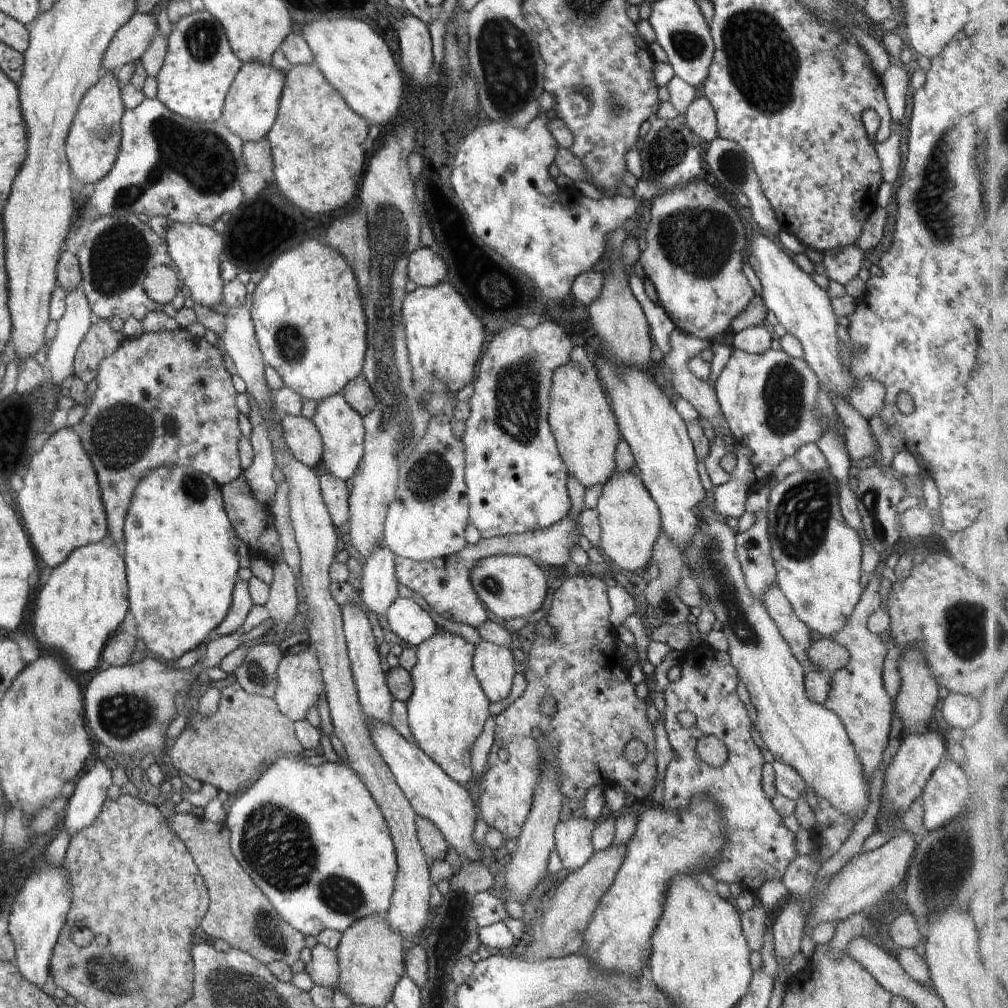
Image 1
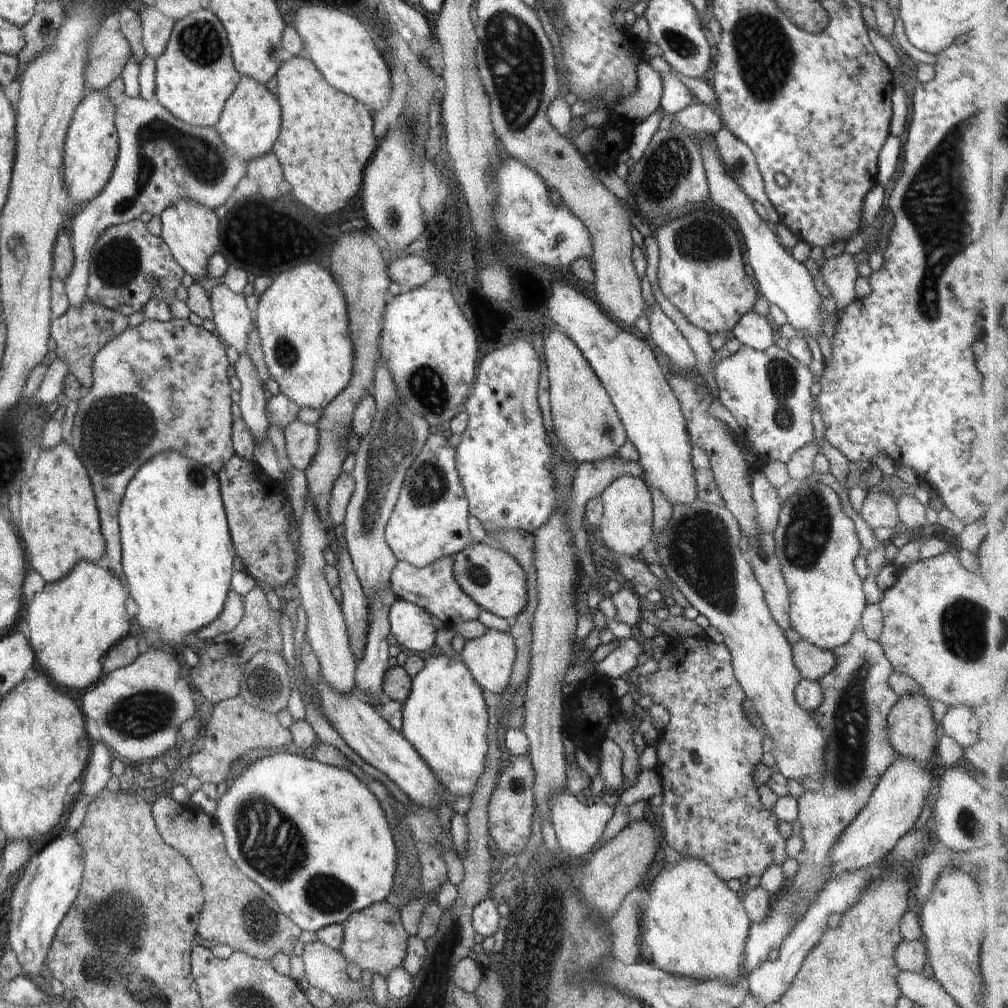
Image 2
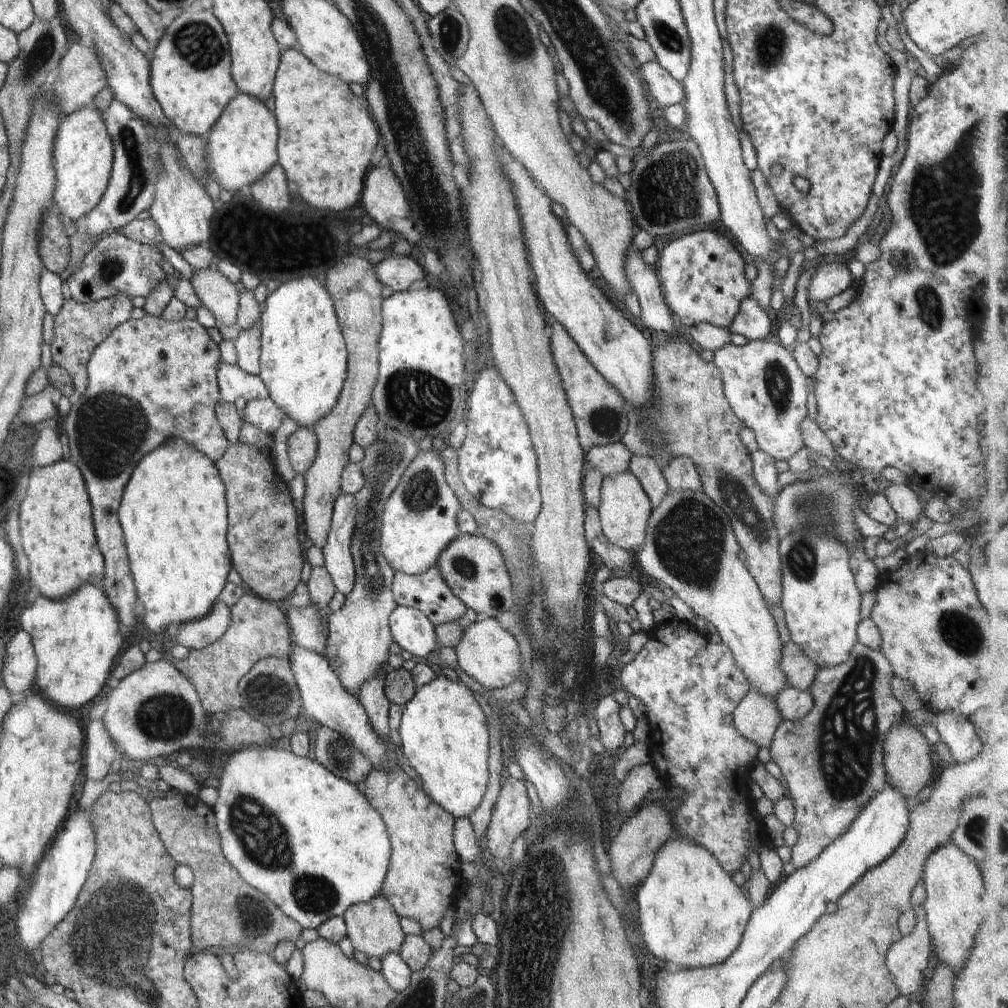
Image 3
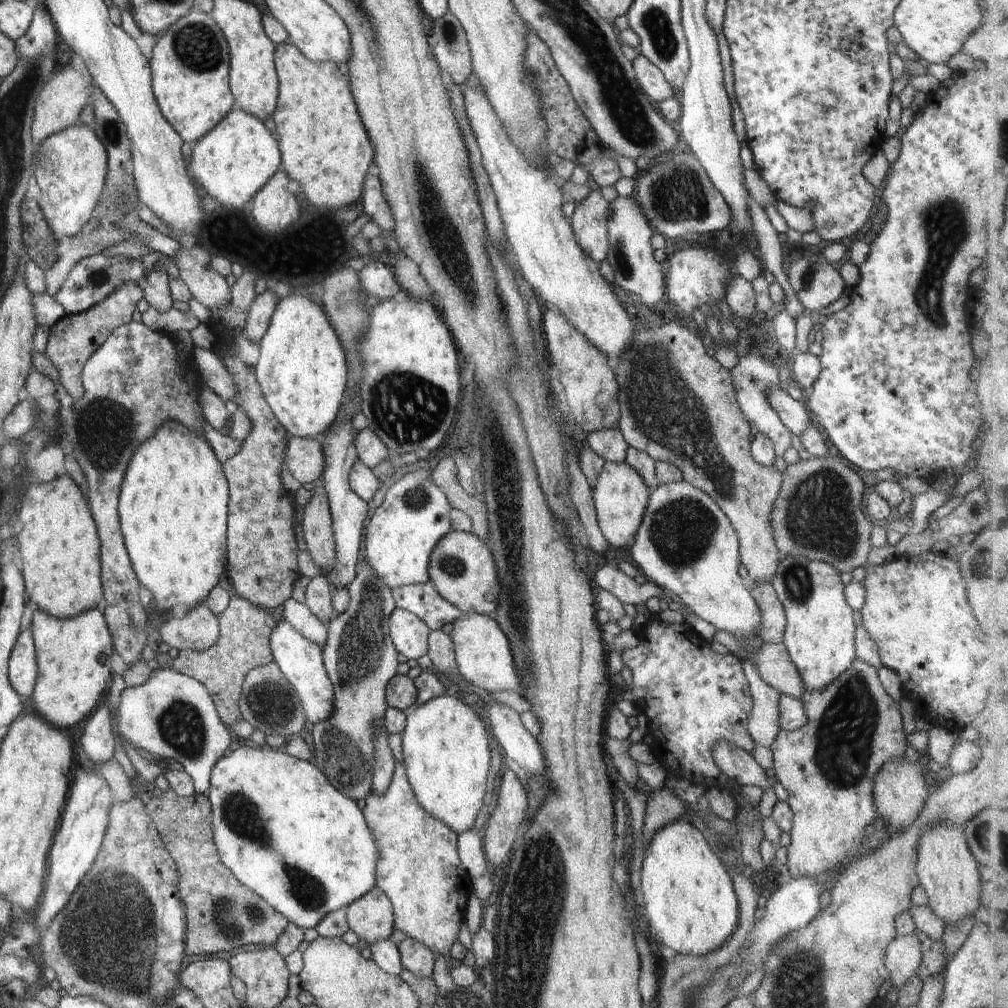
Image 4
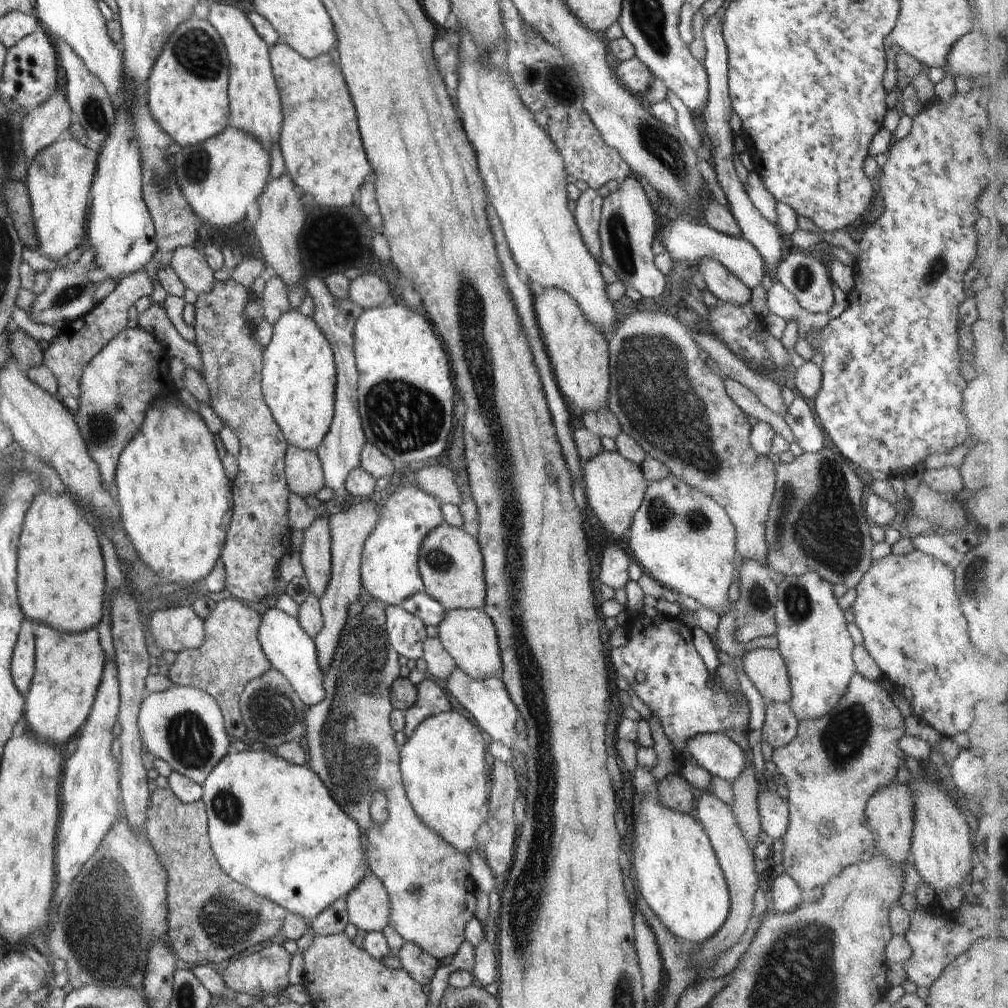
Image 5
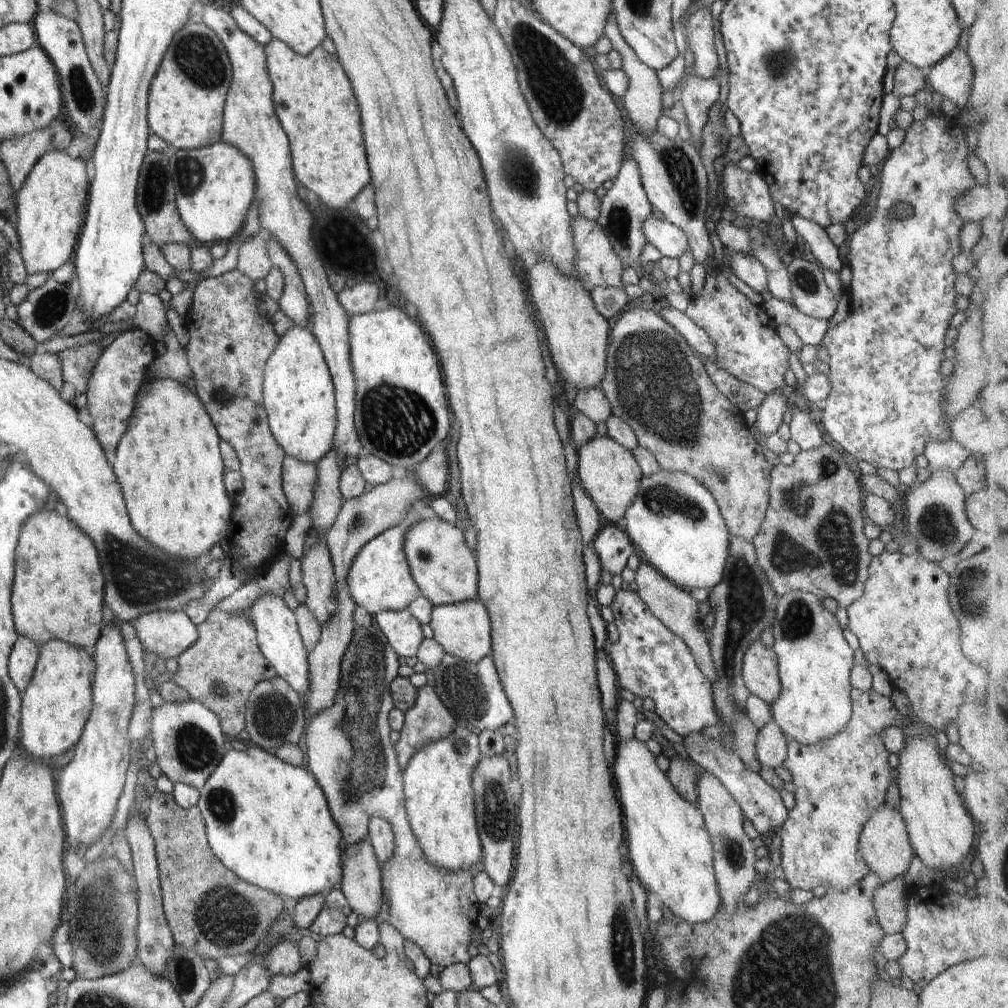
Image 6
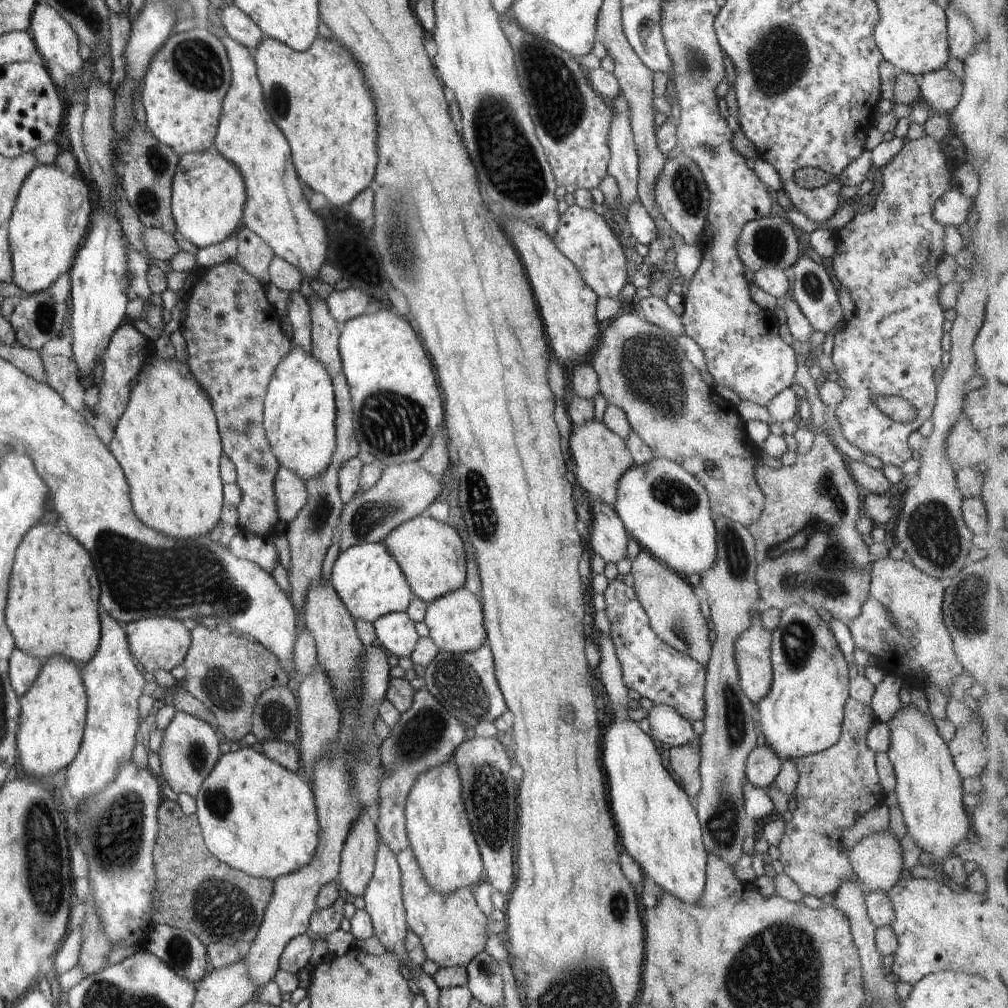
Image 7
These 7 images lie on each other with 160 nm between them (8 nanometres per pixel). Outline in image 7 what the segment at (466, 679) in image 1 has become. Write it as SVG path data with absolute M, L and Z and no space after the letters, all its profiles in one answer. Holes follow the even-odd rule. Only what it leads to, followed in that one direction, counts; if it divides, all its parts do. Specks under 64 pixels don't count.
M444 763L422 773L405 804L405 829L426 882L440 894L469 888L484 879L483 862L462 800L457 766Z

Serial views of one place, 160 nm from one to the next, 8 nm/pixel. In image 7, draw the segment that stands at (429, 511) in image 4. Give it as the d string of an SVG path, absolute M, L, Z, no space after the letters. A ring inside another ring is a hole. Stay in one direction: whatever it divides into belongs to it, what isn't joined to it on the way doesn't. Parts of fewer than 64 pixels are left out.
M383 542L359 543L343 550L334 563L331 579L335 593L354 620L367 623L393 612L406 613L415 597L402 569Z

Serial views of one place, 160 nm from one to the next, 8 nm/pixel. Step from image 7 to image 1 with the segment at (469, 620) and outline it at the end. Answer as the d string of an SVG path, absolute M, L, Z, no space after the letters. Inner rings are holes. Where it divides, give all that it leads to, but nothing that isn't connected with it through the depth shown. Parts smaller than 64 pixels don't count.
M488 641L473 646L472 664L478 682L490 702L500 703L510 694L516 670L512 650Z

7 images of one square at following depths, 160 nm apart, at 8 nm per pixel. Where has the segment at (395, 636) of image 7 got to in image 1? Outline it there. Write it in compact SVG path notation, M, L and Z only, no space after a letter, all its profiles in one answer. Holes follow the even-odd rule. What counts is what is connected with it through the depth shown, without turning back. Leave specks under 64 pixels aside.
M398 597L387 610L386 618L392 632L414 648L437 634L437 627L430 614L414 599Z

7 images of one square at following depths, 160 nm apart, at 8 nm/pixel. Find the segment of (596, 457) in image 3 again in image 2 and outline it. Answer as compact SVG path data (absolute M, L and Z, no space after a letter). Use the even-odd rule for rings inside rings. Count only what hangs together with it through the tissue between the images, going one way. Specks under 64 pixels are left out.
M618 454L597 461L578 464L573 480L573 489L569 494L569 507L567 508L565 521L568 530L570 530L573 536L577 559L579 560L579 563L583 565L587 575L592 579L592 581L594 581L594 586L596 588L597 584L599 584L602 580L597 577L596 566L594 565L596 558L588 546L588 536L591 530L584 520L586 503L591 498L600 497L602 492L604 492L604 489L617 478L628 475L642 478L643 474L643 468L640 463L627 461L622 457L619 457Z

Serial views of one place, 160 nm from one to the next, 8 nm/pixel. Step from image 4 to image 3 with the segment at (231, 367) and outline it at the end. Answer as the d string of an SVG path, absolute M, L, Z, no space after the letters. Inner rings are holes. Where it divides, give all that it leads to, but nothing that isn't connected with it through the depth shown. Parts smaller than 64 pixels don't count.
M242 443L230 445L215 462L220 478L225 486L227 500L227 545L236 572L242 578L242 586L248 592L270 602L280 602L290 597L294 588L302 580L304 557L298 541L298 522L293 498L287 482L282 478L274 461L264 455L256 445Z

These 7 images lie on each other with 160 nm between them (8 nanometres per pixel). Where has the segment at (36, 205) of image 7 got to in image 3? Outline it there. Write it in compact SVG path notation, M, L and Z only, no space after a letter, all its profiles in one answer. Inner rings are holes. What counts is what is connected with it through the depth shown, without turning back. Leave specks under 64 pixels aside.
M84 107L62 118L54 135L52 156L55 170L54 211L60 217L70 218L70 222L82 223L86 214L98 206L113 165L113 144L101 112Z

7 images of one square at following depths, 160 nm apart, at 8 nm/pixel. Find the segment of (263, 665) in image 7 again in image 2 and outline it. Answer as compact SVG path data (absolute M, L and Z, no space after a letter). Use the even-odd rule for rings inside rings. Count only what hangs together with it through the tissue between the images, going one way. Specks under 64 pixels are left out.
M256 585L242 596L245 614L233 631L222 633L212 640L203 642L203 646L194 652L198 655L199 665L190 667L192 682L200 694L214 706L224 699L240 695L239 680L245 664L260 651L283 651L280 613L275 613L266 599L264 590Z

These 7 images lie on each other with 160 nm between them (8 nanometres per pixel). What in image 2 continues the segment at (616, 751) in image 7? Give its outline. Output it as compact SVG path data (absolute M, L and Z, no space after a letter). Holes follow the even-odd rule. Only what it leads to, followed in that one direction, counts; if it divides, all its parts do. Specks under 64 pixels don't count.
M682 857L679 862L665 862L648 896L643 941L650 946L654 965L699 981L723 978L737 983L748 976L743 971L743 954L751 920L741 893L732 891L703 860Z

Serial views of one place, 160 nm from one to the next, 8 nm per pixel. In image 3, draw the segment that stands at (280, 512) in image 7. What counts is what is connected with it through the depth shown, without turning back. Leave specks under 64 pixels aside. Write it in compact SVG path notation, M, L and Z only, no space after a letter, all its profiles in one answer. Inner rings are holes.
M299 427L288 439L290 464L297 474L306 474L317 455L317 436L306 427Z

